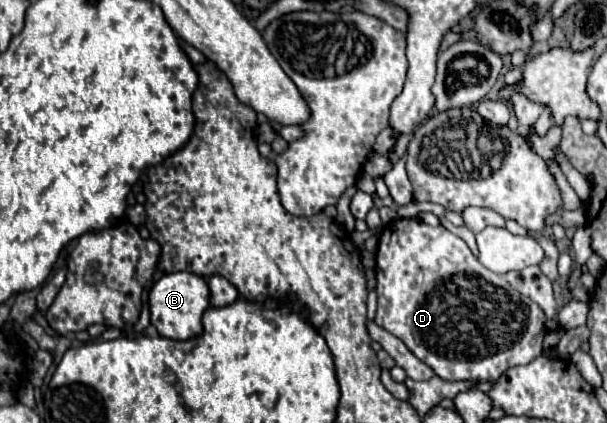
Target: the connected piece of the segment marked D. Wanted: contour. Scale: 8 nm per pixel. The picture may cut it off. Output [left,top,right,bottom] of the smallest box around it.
[375,219,559,383]

